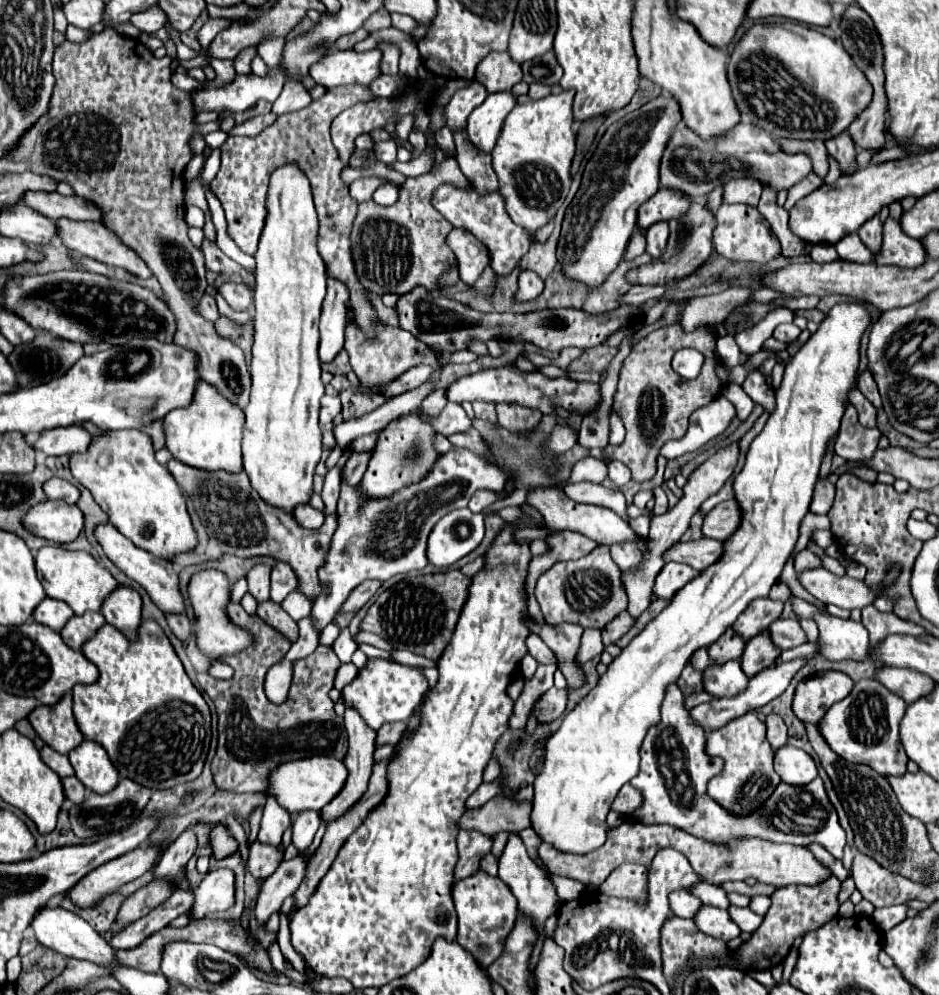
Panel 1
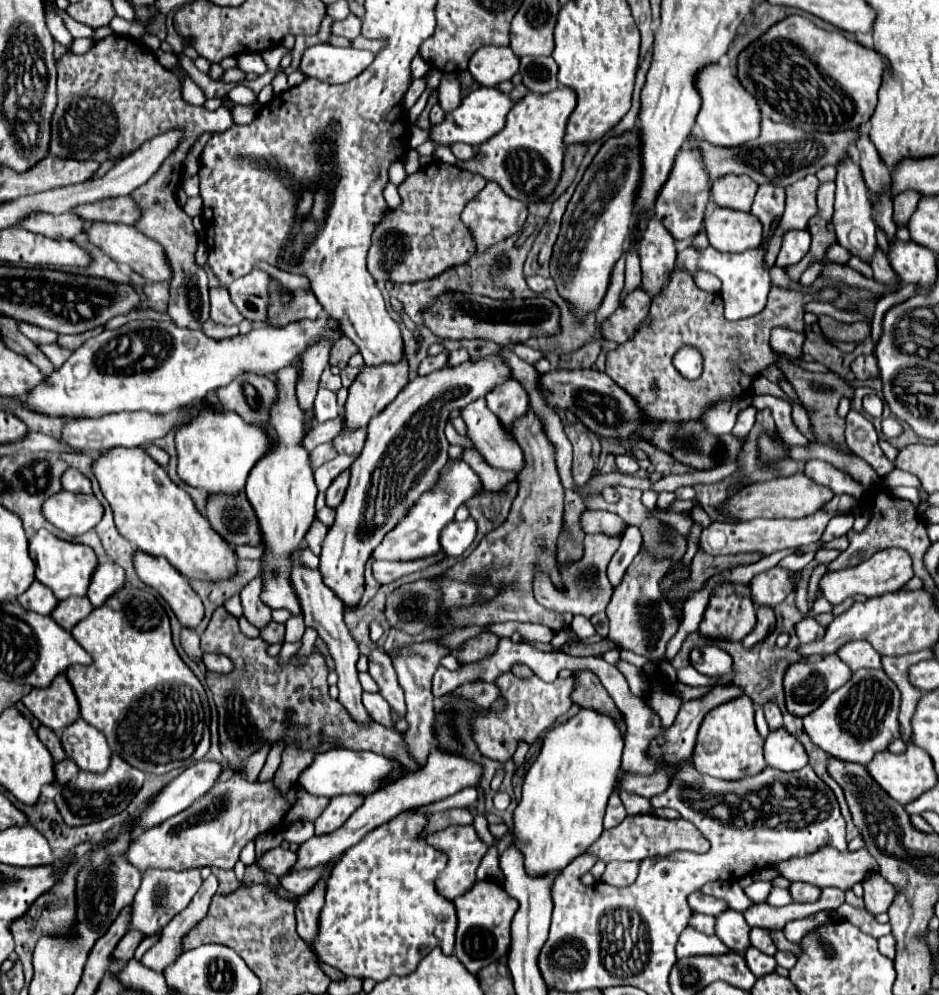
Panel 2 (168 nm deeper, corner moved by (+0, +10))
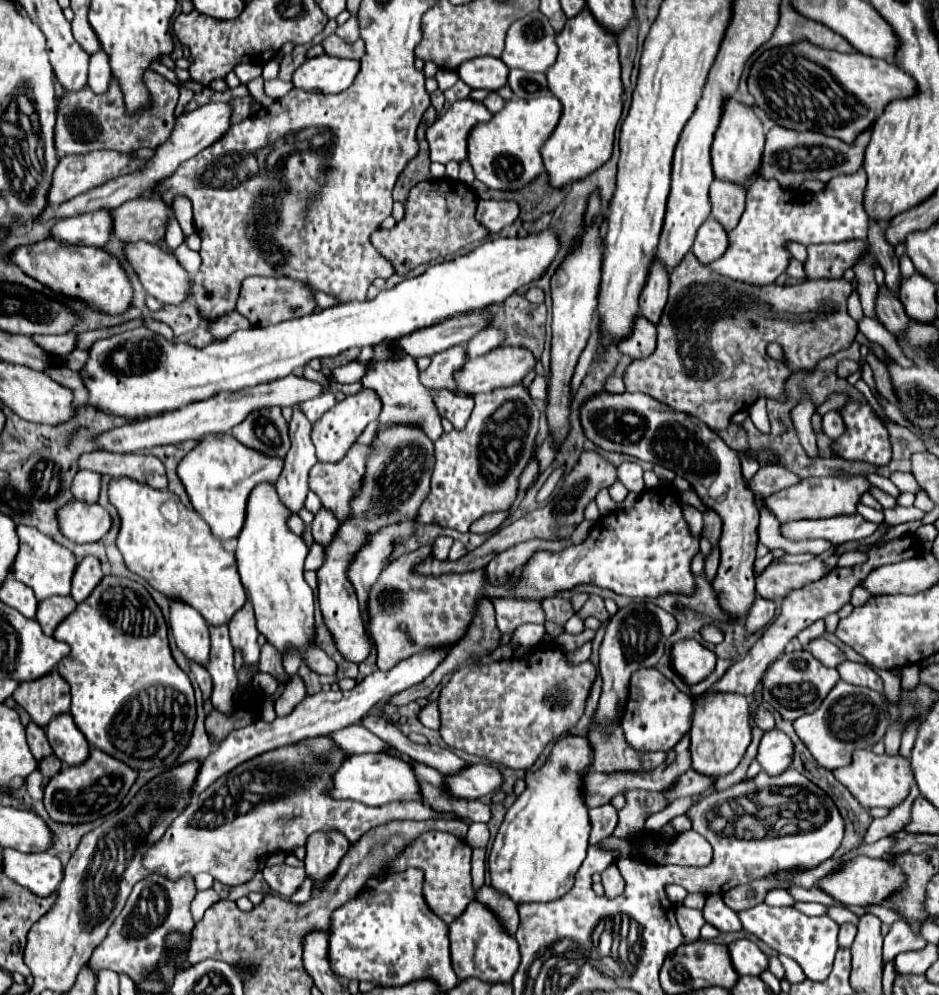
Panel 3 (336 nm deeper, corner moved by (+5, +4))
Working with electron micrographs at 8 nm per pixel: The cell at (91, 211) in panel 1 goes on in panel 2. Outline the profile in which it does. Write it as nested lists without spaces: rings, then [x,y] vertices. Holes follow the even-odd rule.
[[[115,196],[107,200],[97,200],[91,204],[79,204],[73,208],[77,216],[83,216],[85,222],[117,222],[117,224],[135,224],[139,218],[139,208],[131,196]]]

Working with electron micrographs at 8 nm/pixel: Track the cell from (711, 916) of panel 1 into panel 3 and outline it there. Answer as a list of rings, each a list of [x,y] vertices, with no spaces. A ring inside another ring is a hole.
[[[736,940],[730,946],[730,956],[740,976],[760,976],[768,970],[768,956],[750,940]]]

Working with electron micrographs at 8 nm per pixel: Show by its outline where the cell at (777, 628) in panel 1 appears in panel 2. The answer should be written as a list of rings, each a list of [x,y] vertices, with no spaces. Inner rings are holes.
[[[807,616],[795,624],[795,634],[797,634],[799,642],[813,642],[813,640],[821,638],[823,632],[825,632],[825,628],[811,616]]]

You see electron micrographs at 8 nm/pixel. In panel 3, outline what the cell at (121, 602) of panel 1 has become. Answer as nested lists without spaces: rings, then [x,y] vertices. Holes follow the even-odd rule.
[[[84,556],[74,570],[74,582],[72,582],[70,596],[76,602],[86,600],[86,596],[90,596],[90,592],[96,588],[98,580],[102,576],[104,574],[102,574],[102,568],[100,568],[100,560],[96,556]]]

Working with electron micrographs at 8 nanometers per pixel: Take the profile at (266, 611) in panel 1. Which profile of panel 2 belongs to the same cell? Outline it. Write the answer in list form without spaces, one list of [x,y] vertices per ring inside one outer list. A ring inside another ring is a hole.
[[[273,620],[261,630],[261,638],[269,644],[283,642],[283,636],[285,636],[285,624],[279,624],[279,622],[273,622]]]

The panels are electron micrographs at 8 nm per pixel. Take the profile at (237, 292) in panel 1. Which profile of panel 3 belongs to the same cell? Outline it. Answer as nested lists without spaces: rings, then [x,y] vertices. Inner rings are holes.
[[[250,276],[244,280],[240,298],[236,304],[236,312],[240,312],[252,326],[270,326],[278,322],[286,322],[290,318],[302,318],[316,310],[314,288],[306,282],[294,278],[264,278],[264,276]]]

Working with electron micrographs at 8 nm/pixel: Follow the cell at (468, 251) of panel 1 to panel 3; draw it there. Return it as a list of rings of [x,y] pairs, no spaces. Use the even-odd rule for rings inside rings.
[[[480,200],[476,220],[490,232],[498,232],[510,226],[518,218],[518,204],[512,200]]]

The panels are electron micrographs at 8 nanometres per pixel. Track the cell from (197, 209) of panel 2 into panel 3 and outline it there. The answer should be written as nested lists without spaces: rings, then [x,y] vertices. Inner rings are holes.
[[[182,244],[182,246],[174,252],[174,256],[178,258],[180,266],[182,266],[190,276],[194,276],[194,274],[198,272],[198,268],[200,268],[201,265],[201,257],[198,252],[194,252],[194,250],[190,250],[186,244]]]

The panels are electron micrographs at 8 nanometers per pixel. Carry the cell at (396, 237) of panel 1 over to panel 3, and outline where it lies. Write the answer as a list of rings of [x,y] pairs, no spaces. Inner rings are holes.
[[[420,182],[410,190],[404,218],[392,230],[376,230],[370,236],[370,242],[394,264],[396,274],[404,274],[406,270],[430,260],[452,256],[460,248],[470,246],[474,240],[484,240],[488,230],[474,218],[476,204],[478,196],[460,182],[452,182],[448,192],[436,182]]]

